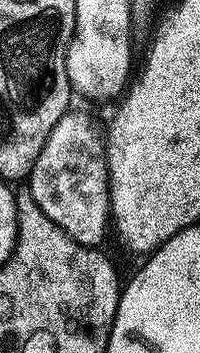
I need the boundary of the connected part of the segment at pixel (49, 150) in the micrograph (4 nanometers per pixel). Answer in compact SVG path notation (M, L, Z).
M70 109L51 129L43 153L27 180L29 191L39 209L62 227L75 242L94 249L102 246L105 226L111 223L109 205L109 160L107 139L100 127L85 111Z

